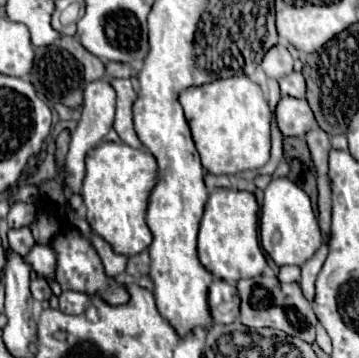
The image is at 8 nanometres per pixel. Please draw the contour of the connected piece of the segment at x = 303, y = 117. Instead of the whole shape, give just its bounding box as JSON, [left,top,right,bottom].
[275,95,315,135]

